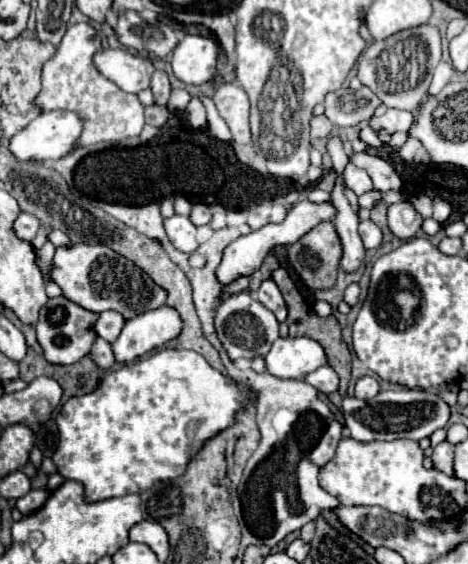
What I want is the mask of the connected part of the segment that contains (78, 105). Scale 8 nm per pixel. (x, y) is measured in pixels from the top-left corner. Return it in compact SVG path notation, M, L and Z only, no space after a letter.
M77 23L67 29L63 35L57 53L43 63L41 69L41 91L35 97L33 105L41 111L69 109L75 111L83 119L83 133L75 141L73 149L89 147L101 141L119 141L127 137L139 137L145 121L143 121L143 105L137 95L121 91L113 81L107 81L93 65L91 57L95 49L99 49L101 41L97 31L87 23Z

